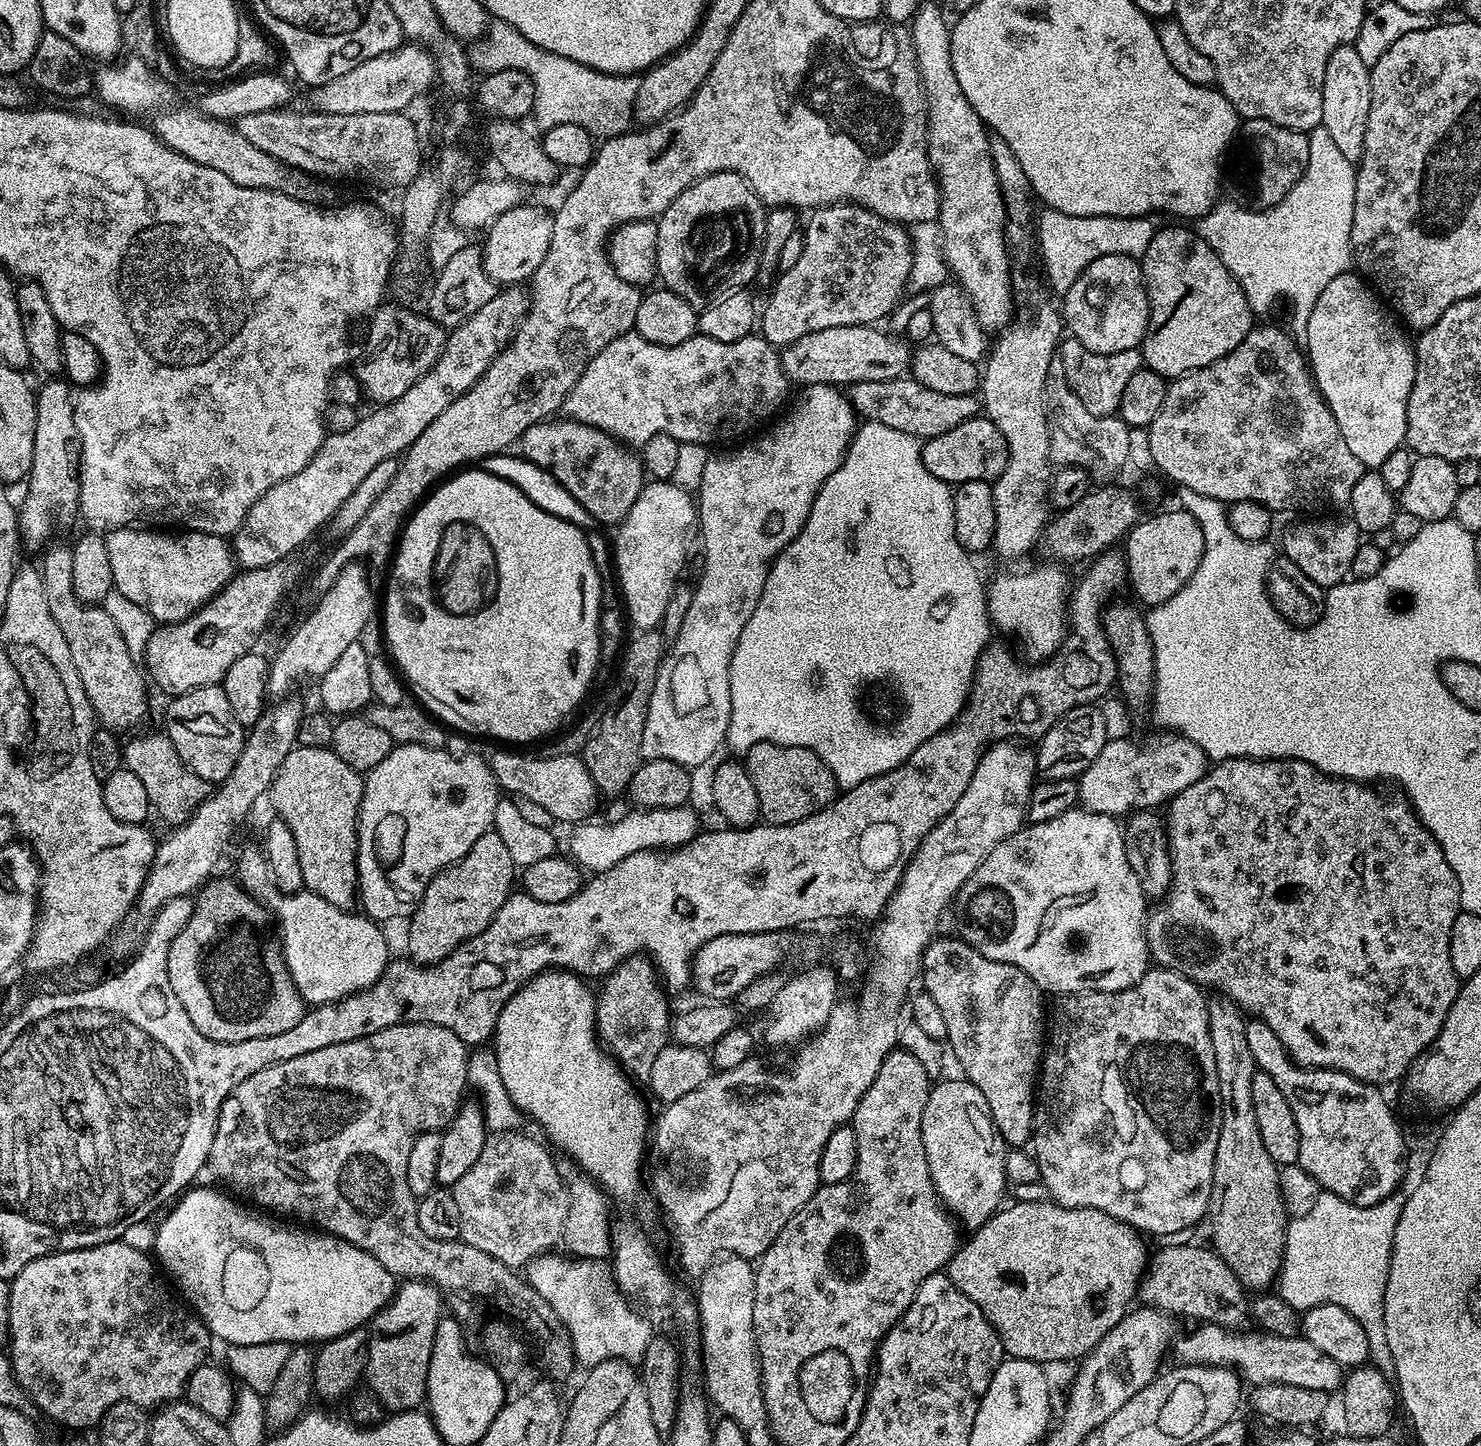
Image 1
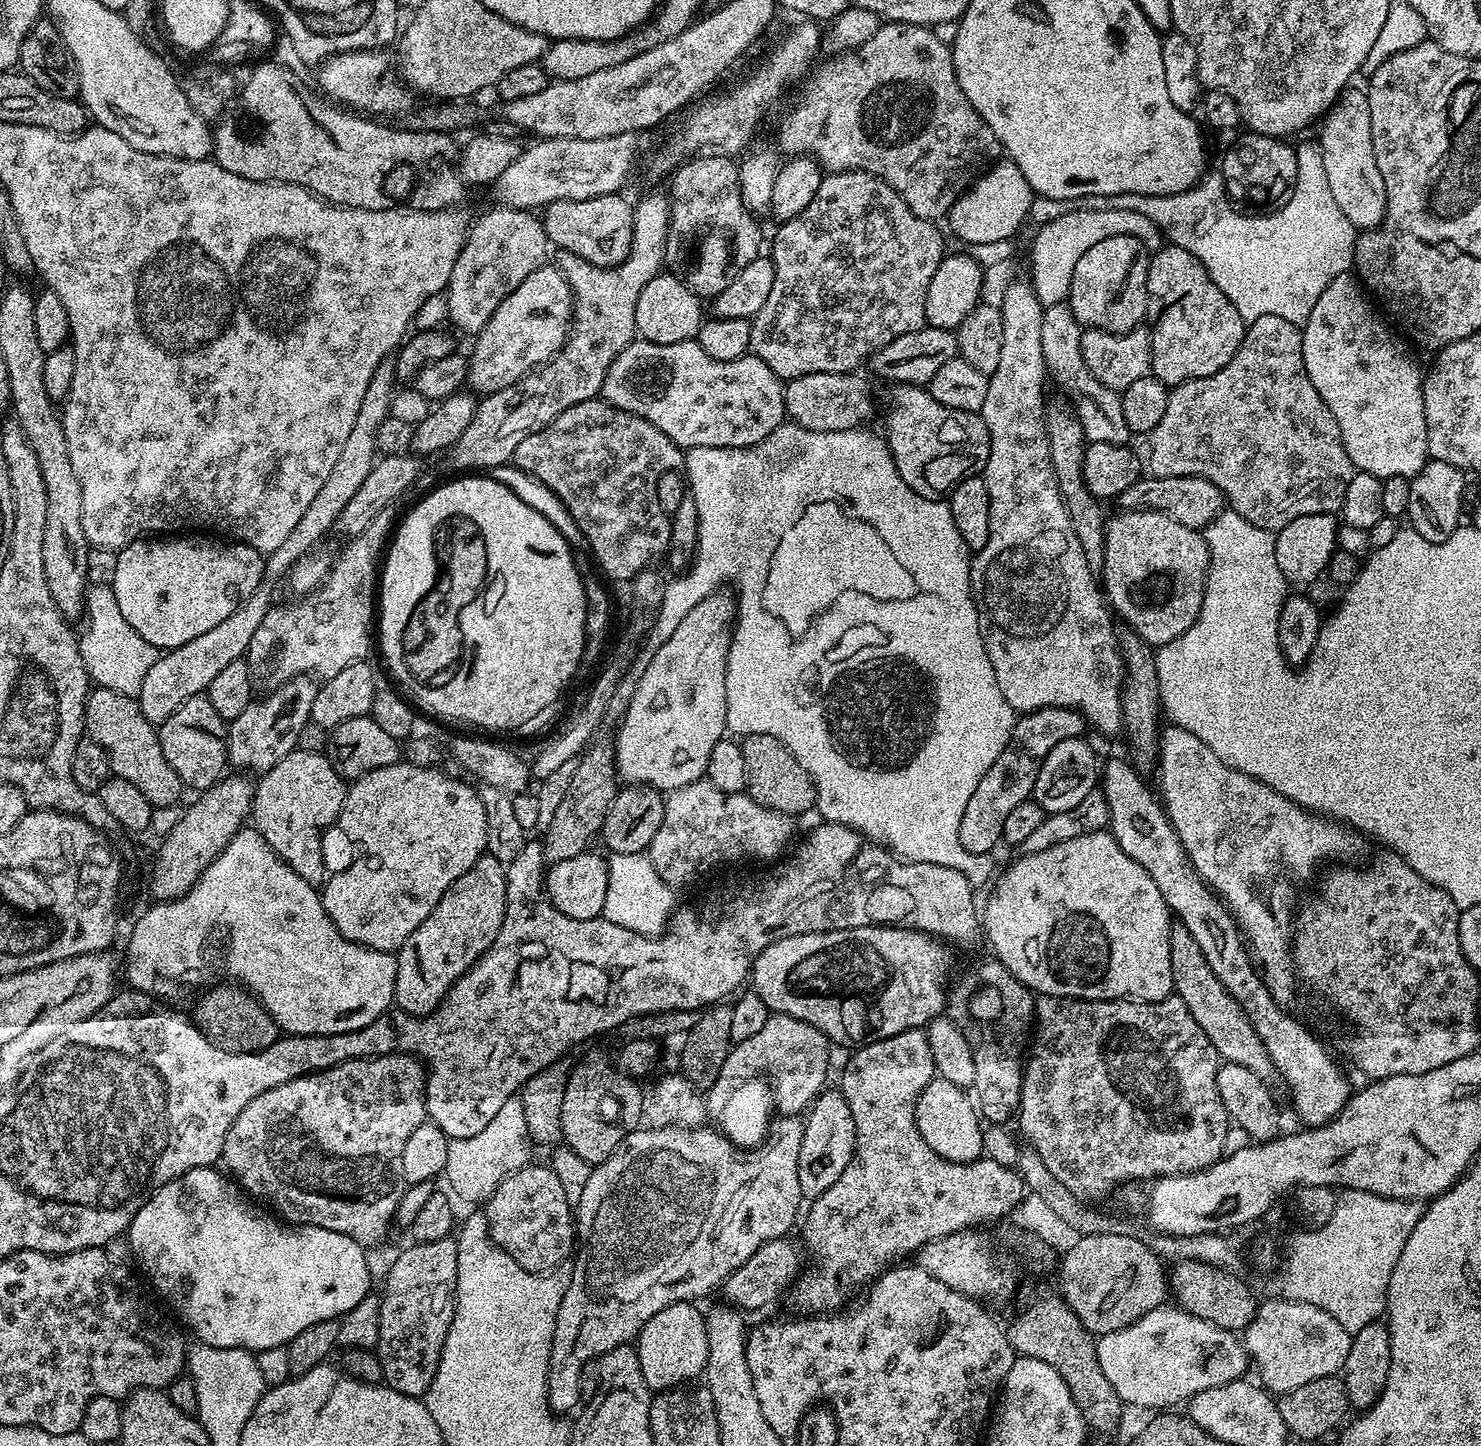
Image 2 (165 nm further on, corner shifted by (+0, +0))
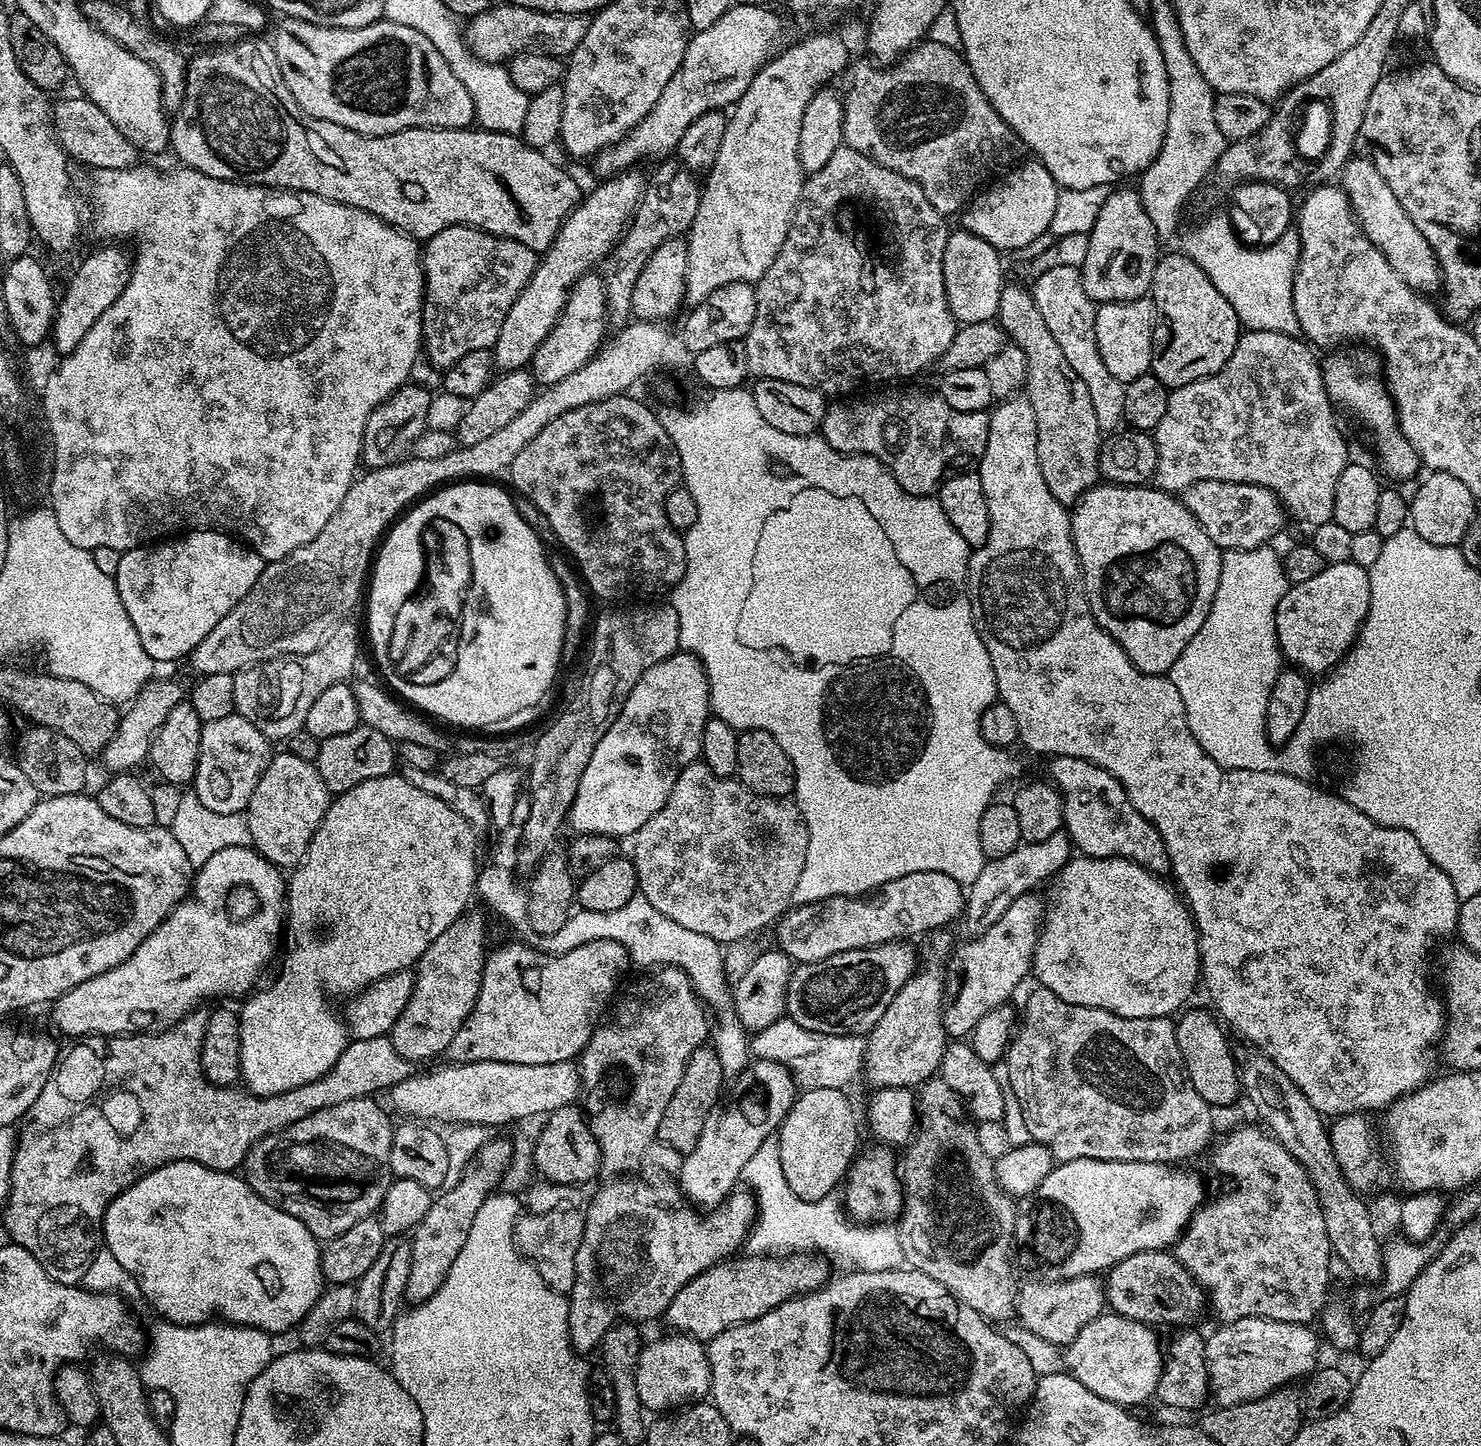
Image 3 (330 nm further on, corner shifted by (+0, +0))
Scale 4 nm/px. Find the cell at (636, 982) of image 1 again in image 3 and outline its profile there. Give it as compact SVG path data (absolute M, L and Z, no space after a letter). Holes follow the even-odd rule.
M567 1104L558 1110L547 1113L544 1125L540 1128L540 1137L535 1138L532 1145L532 1162L535 1171L543 1179L554 1183L557 1186L561 1184L587 1185L587 1180L592 1180L596 1175L601 1175L602 1165L600 1163L600 1147L594 1138L591 1129L588 1128L588 1122L585 1113L581 1111L576 1104Z

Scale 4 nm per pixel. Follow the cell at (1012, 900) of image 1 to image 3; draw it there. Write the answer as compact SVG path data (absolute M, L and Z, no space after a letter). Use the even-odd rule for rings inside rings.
M1073 855L1072 859L1068 861L1068 865L1057 872L1054 877L1054 883L1051 885L1051 887L1053 886L1052 904L1050 900L1050 907L1042 921L1040 935L1036 937L1036 949L1032 955L1032 972L1040 979L1037 980L1039 987L1049 988L1054 994L1058 994L1058 998L1071 1004L1110 1010L1122 1018L1171 1017L1172 1012L1179 1013L1189 1003L1189 1001L1187 1002L1188 995L1195 990L1196 984L1198 988L1198 981L1202 976L1200 937L1196 930L1196 921L1192 919L1187 903L1181 899L1177 889L1171 883L1169 883L1170 885L1163 884L1160 880L1163 879L1157 873L1149 872L1141 864L1136 864L1132 860L1123 860L1121 856Z

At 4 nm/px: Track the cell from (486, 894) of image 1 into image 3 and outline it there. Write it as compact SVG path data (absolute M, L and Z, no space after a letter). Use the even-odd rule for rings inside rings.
M465 911L464 915L459 916L450 927L442 930L442 934L438 934L438 938L434 938L434 942L430 942L430 946L422 954L422 958L417 960L414 965L416 985L410 994L410 1002L406 1006L406 1010L402 1010L398 1022L394 1022L390 1033L394 1050L398 1050L398 1054L402 1054L402 1058L406 1058L409 1062L428 1060L431 1056L440 1054L442 1056L454 1042L454 1034L463 1026L468 1015L474 1010L482 986L482 974L486 959L484 947L487 946L488 940L484 937L483 914L472 911Z

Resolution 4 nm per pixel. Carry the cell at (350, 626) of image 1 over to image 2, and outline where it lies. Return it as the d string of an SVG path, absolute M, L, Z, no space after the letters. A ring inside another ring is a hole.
M296 676L263 698L253 699L246 706L246 710L242 710L242 714L238 714L238 718L234 718L227 725L228 764L236 767L233 769L243 770L248 774L263 774L282 758L286 758L286 754L296 748L298 734L302 734L302 730L312 719L317 687L315 679Z

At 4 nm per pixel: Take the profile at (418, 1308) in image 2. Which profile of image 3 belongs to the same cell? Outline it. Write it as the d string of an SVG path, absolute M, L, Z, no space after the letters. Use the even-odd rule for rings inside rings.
M489 1139L477 1150L475 1159L468 1164L458 1184L441 1191L433 1199L430 1210L426 1210L426 1218L422 1218L422 1222L410 1236L412 1265L410 1266L410 1278L406 1278L405 1301L428 1300L436 1293L438 1286L442 1286L462 1246L466 1246L470 1226L474 1226L474 1218L478 1215L482 1202L501 1187L501 1180L511 1162L512 1151L513 1141L511 1139L506 1141Z

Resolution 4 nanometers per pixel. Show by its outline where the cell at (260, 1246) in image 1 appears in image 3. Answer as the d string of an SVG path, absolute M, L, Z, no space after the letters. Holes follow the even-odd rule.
M189 1160L163 1164L161 1168L155 1168L153 1172L134 1182L122 1194L118 1194L118 1198L110 1202L104 1215L102 1240L106 1245L106 1251L114 1254L114 1258L118 1258L118 1266L122 1266L122 1270L126 1270L135 1278L139 1295L141 1297L144 1295L164 1315L161 1317L170 1324L202 1324L209 1318L216 1317L229 1324L245 1324L251 1328L261 1328L263 1332L269 1334L281 1332L299 1325L301 1318L308 1313L310 1306L314 1306L326 1284L324 1272L320 1269L321 1245L316 1237L310 1234L310 1230L306 1230L306 1226L298 1222L298 1218L263 1200L249 1186L247 1179L230 1172L216 1172L212 1168Z

